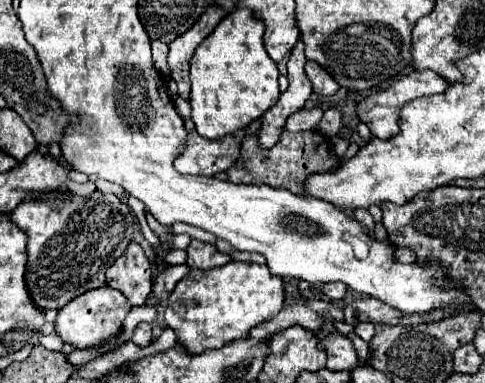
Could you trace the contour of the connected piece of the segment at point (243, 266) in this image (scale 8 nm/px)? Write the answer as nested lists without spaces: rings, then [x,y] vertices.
[[[229,262],[213,270],[191,270],[177,282],[167,300],[165,324],[189,354],[221,348],[233,340],[247,338],[251,328],[271,318],[285,306],[285,286],[267,266],[255,262]]]

